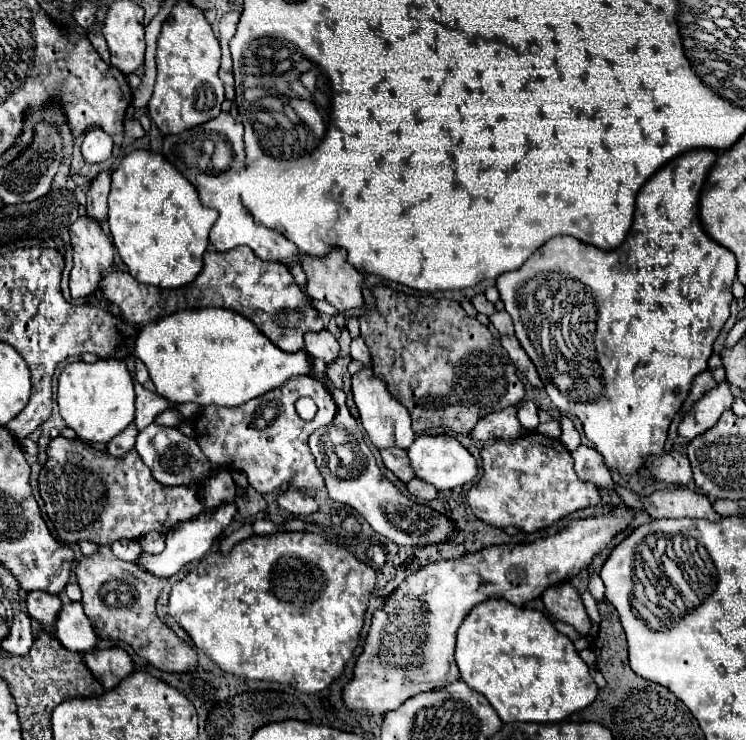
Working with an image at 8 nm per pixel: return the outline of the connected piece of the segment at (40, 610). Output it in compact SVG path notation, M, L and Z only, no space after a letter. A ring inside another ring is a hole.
M34 590L34 592L28 592L28 596L26 596L26 608L28 608L28 614L32 618L36 618L40 624L52 624L52 622L56 622L62 602L54 594Z

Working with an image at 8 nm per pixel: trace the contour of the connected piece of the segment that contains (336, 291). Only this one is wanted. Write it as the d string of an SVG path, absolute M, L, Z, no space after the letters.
M334 246L334 250L330 250L330 254L326 254L322 258L304 256L304 258L300 258L300 264L306 274L306 294L312 300L330 302L334 308L338 308L340 316L344 316L350 308L360 308L364 304L362 290L360 290L362 288L362 274L346 262L346 252L338 250L338 246Z

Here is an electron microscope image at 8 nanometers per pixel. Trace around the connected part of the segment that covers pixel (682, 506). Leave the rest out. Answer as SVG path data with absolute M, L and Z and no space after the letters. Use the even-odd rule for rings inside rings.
M615 485L615 491L626 506L646 510L652 518L706 518L710 522L722 518L704 494L688 488L664 488L644 498L619 485Z

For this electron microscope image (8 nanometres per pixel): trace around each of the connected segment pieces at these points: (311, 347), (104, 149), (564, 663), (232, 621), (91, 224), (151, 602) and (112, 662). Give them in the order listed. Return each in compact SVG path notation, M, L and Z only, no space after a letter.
M328 330L308 332L304 336L304 342L306 342L306 346L304 346L306 352L312 358L322 358L324 362L332 362L338 356L338 352L340 352L336 338Z
M92 128L84 134L84 142L82 142L82 154L86 158L86 162L104 162L110 158L112 154L112 138L110 134L102 132L100 128Z
M506 600L482 602L468 614L458 630L454 658L462 680L492 704L502 722L558 722L590 706L598 694L598 686L594 684L588 666L574 650L572 640L560 634L542 612L512 606Z
M318 534L252 536L234 544L228 554L216 550L196 562L170 592L170 614L188 632L196 648L224 672L248 680L282 682L312 694L328 688L354 656L374 582L372 568Z
M84 216L70 224L70 244L74 266L70 270L72 296L94 296L100 288L102 272L112 266L114 246L98 222Z
M108 546L98 548L92 556L82 556L82 560L76 564L76 576L82 588L84 612L94 622L94 632L98 634L98 638L118 640L118 642L132 646L138 656L142 656L144 660L148 660L152 666L156 666L162 672L192 672L196 668L198 656L192 650L192 646L188 646L182 638L178 638L174 630L168 630L168 626L156 614L156 600L158 600L160 590L166 584L164 580L142 572L136 564L118 560Z
M104 648L104 650L86 652L84 662L88 670L94 674L94 678L106 690L118 686L134 670L132 658L122 648Z

